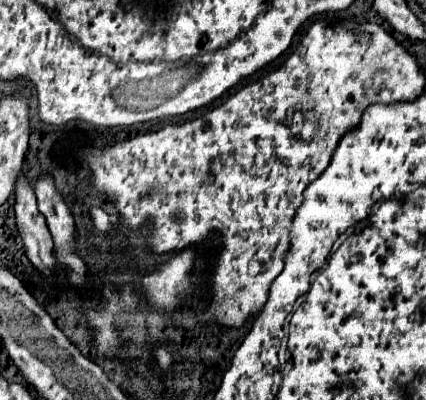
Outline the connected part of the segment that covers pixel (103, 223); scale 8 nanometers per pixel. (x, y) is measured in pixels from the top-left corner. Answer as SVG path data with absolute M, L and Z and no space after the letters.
M90 208L90 218L94 214L94 224L96 224L96 230L100 230L102 234L108 234L110 232L110 220L108 220L108 214L102 210L102 208Z

